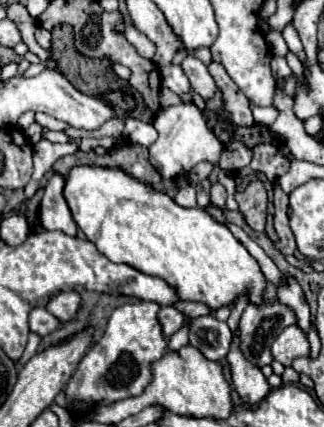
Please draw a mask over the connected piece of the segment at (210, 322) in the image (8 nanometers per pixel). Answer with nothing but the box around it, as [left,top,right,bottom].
[184,314,232,362]

